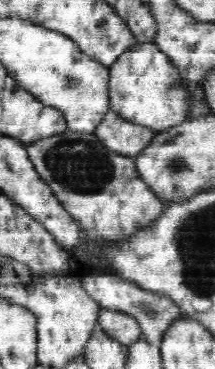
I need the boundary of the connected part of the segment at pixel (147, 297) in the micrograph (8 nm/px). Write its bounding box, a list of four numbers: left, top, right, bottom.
[81,272,182,345]

